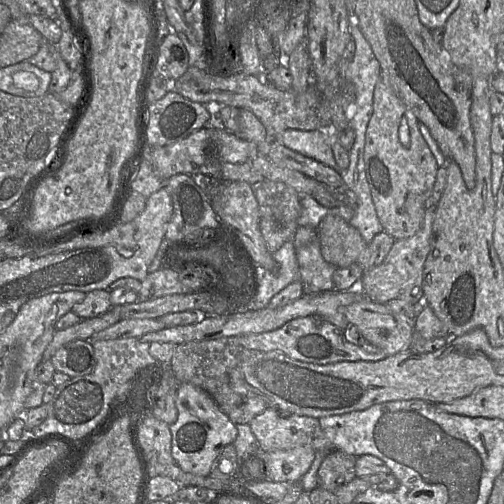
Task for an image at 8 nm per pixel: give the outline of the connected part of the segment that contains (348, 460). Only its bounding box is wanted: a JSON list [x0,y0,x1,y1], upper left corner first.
[318,449,357,492]

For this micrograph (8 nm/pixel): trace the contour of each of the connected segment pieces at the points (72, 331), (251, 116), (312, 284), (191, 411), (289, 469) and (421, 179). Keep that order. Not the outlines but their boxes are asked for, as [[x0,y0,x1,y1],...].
[[42,305,120,361],[205,101,270,154],[296,237,337,294],[169,383,238,476],[263,446,315,482],[364,74,439,240]]

